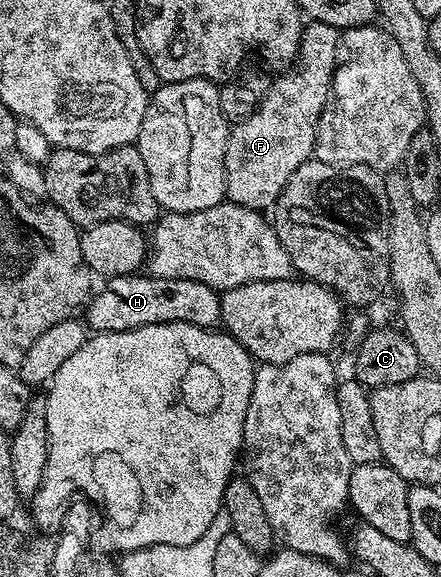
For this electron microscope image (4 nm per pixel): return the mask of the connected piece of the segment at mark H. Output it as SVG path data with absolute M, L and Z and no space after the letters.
M148 273L114 275L110 291L101 291L92 296L89 307L88 326L94 332L130 331L143 325L156 323L195 323L209 327L221 318L221 301L218 292L199 281L186 279L159 279Z

